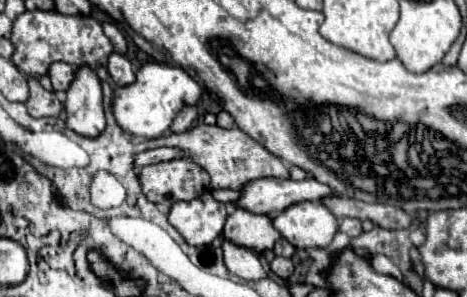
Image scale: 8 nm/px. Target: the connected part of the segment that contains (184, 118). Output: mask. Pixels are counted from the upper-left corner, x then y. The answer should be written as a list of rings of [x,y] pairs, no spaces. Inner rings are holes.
[[[193,106],[183,108],[183,110],[177,114],[177,118],[173,120],[173,124],[169,126],[169,130],[171,130],[173,134],[181,134],[181,132],[185,132],[185,130],[193,124],[195,118],[197,118],[197,108],[193,108]]]

